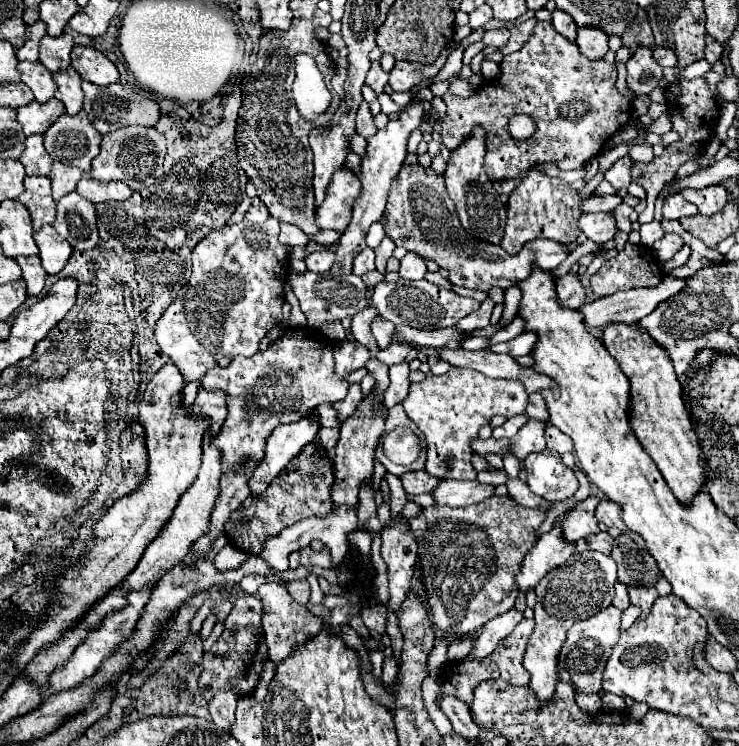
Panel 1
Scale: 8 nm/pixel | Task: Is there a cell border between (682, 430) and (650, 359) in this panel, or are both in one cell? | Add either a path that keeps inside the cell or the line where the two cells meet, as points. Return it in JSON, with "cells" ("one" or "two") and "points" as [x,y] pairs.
{"cells":"one","points":[[658,417]]}

